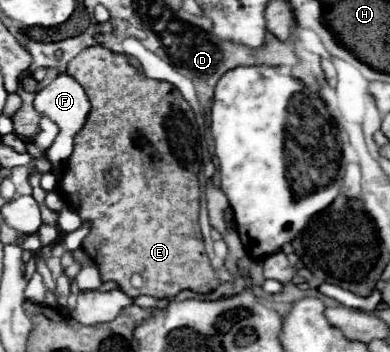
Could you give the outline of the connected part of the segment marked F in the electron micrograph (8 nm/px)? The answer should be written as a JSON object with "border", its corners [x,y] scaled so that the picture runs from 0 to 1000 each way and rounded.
{"border":[[[172,207],[167,213],[151,213],[131,241],[121,241],[115,253],[92,261],[87,284],[87,304],[115,332],[126,332],[136,349],[151,355],[156,378],[146,384],[146,474],[156,474],[182,429],[187,429],[187,389],[197,384],[197,372],[223,349],[223,332],[233,321],[233,293],[228,293],[228,276],[218,264],[218,253],[187,224],[177,219]]]}

